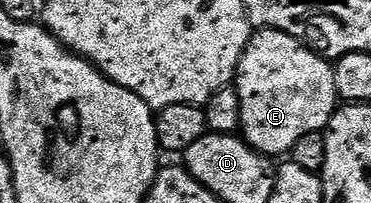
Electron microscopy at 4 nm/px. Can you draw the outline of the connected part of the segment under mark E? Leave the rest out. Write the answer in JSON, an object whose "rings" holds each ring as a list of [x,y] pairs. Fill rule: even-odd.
{"rings":[[[260,29],[252,36],[251,42],[247,45],[247,50],[243,52],[243,58],[239,60],[237,88],[239,98],[241,99],[241,123],[243,124],[241,136],[251,148],[272,159],[279,159],[284,155],[290,154],[291,148],[295,146],[297,139],[301,139],[301,135],[323,133],[328,123],[331,122],[331,116],[334,115],[337,106],[340,104],[339,96],[337,95],[337,87],[335,86],[335,71],[332,62],[328,61],[326,57],[321,57],[319,54],[314,53],[310,47],[298,41],[293,35],[285,35],[276,29]]]}

